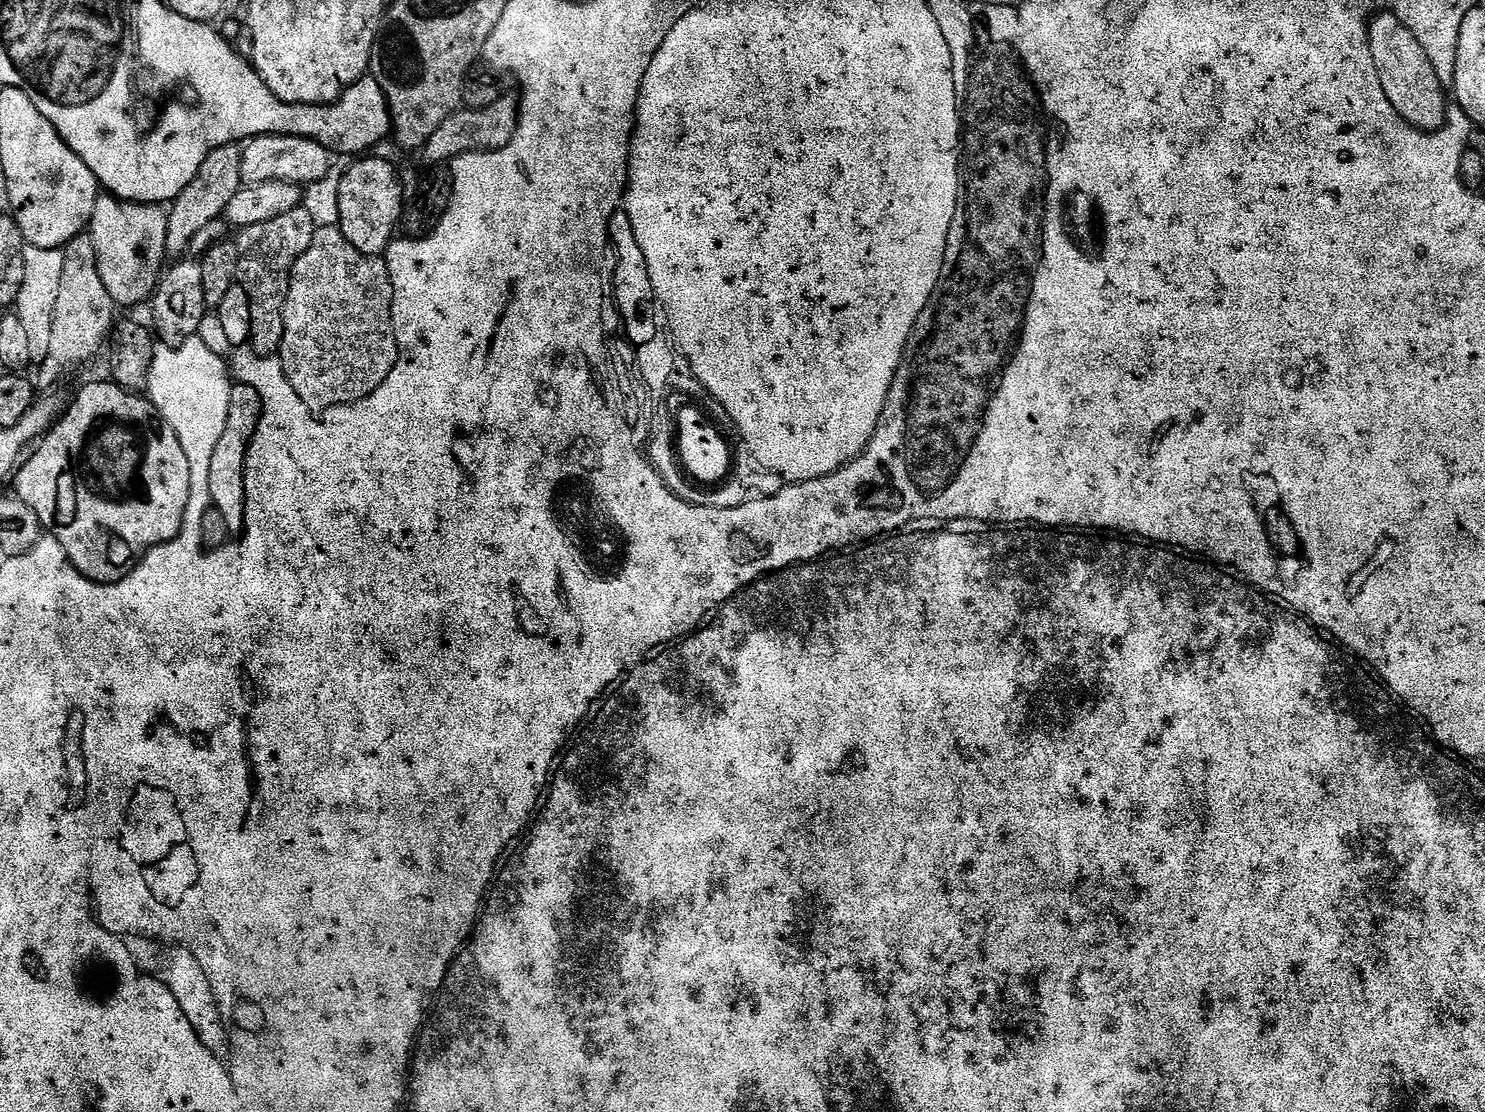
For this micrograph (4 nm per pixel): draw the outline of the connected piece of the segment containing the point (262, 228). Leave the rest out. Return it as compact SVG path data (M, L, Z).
M302 206L290 210L290 214L270 218L270 222L258 222L258 226L239 229L240 261L236 278L250 298L250 345L259 355L275 357L280 351L288 283L296 260L310 250L316 230L314 218L310 218Z

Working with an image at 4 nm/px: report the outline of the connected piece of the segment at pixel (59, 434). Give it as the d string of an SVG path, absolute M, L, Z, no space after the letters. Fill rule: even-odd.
M111 382L88 384L77 394L76 401L65 412L63 409L62 415L53 423L47 435L39 441L35 451L19 465L14 482L15 480L14 495L22 502L26 502L26 506L30 506L34 514L38 514L41 525L55 540L62 542L62 550L66 550L68 561L95 584L117 584L119 580L126 578L135 570L136 565L143 560L149 550L174 539L180 532L190 498L190 462L186 462L182 442L178 442L174 430L170 430L170 426L160 417L159 412L153 409L151 400L143 395L128 392L125 388L119 388Z

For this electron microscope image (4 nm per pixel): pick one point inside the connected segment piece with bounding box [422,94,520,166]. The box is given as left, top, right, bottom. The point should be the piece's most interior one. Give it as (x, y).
(487, 129)

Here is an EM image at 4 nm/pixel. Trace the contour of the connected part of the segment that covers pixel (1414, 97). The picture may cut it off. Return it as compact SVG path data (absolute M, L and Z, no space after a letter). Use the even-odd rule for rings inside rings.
M1381 12L1373 15L1368 26L1368 41L1372 51L1372 61L1378 70L1380 79L1379 91L1386 94L1386 98L1394 106L1394 110L1408 124L1414 120L1414 110L1420 108L1449 108L1449 97L1444 97L1446 85L1443 80L1438 78L1426 50L1422 50L1422 42L1414 38L1414 34L1406 27L1393 12Z

